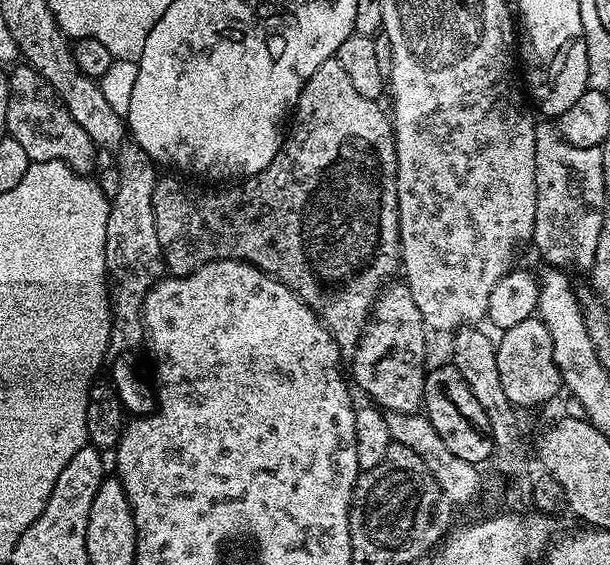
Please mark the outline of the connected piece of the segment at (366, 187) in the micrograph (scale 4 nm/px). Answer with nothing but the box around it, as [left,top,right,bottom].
[153,57,401,352]

